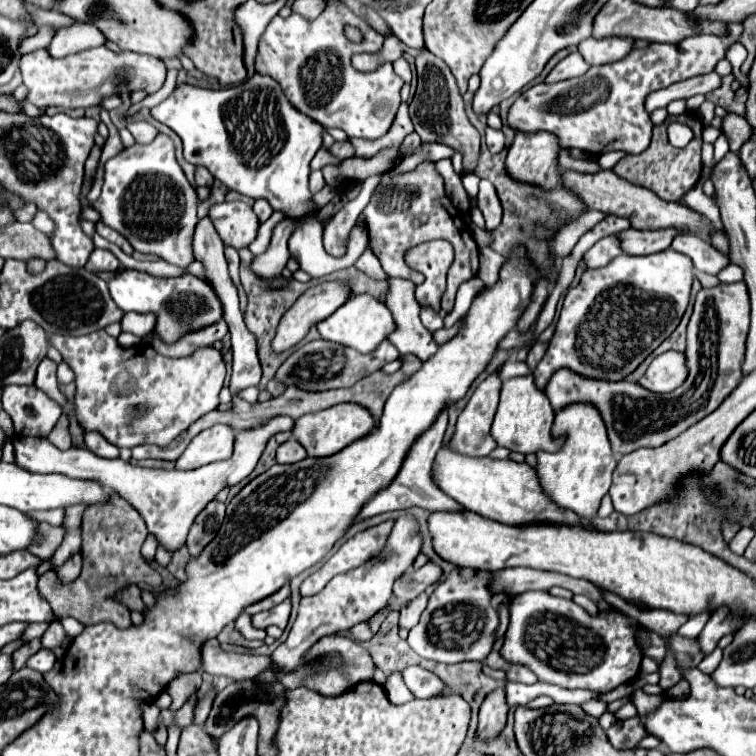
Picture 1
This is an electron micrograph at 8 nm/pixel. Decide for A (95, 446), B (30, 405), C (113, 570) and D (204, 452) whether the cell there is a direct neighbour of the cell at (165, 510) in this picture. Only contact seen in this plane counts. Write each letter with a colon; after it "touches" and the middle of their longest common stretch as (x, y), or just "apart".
A: touches (99, 455)
B: touches (31, 436)
C: touches (133, 507)
D: touches (212, 461)

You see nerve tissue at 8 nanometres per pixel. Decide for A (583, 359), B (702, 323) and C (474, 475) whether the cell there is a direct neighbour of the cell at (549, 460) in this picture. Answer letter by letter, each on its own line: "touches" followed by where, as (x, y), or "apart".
A: apart
B: touches (600, 417)
C: touches (554, 502)

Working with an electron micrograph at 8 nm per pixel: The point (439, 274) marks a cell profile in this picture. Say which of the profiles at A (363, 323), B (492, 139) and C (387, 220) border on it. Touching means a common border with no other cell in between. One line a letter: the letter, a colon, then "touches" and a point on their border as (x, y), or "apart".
A: apart
B: apart
C: touches (417, 245)

